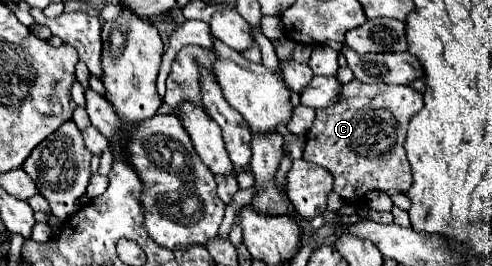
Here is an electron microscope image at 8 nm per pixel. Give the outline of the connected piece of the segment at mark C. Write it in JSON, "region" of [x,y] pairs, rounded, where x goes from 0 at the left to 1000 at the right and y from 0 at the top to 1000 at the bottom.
{"region":[[[717,297],[697,320],[693,372],[681,395],[644,410],[616,598],[677,650],[677,718],[705,763],[726,771],[750,718],[807,711],[823,726],[839,665],[819,538],[835,440],[856,410],[860,357],[831,320],[742,320]]]}

